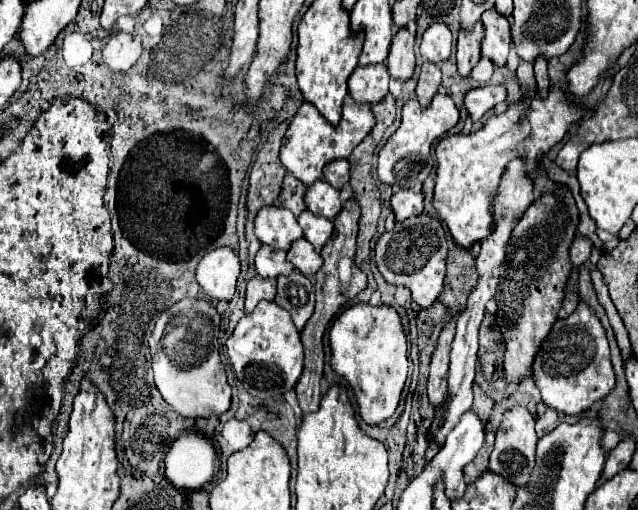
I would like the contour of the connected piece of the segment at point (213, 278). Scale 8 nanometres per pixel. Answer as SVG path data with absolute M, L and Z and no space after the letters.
M219 247L199 261L197 283L211 301L229 301L235 293L239 273L239 255L231 247Z

